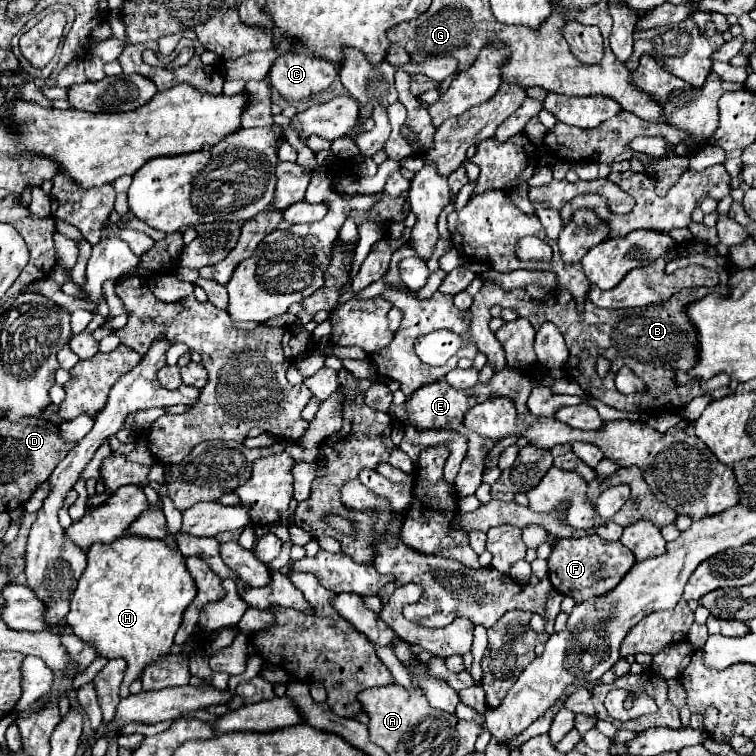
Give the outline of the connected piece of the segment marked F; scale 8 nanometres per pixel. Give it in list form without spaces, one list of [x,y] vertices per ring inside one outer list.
[[[598,534],[584,538],[562,538],[552,546],[552,554],[548,558],[552,588],[564,596],[574,598],[576,604],[610,592],[634,564],[636,560],[630,550],[622,548],[620,542],[606,542]]]

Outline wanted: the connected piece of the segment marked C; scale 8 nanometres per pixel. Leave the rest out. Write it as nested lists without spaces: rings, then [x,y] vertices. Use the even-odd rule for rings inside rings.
[[[284,54],[270,68],[270,84],[286,102],[298,102],[326,90],[336,74],[336,66],[328,60],[308,54]]]

